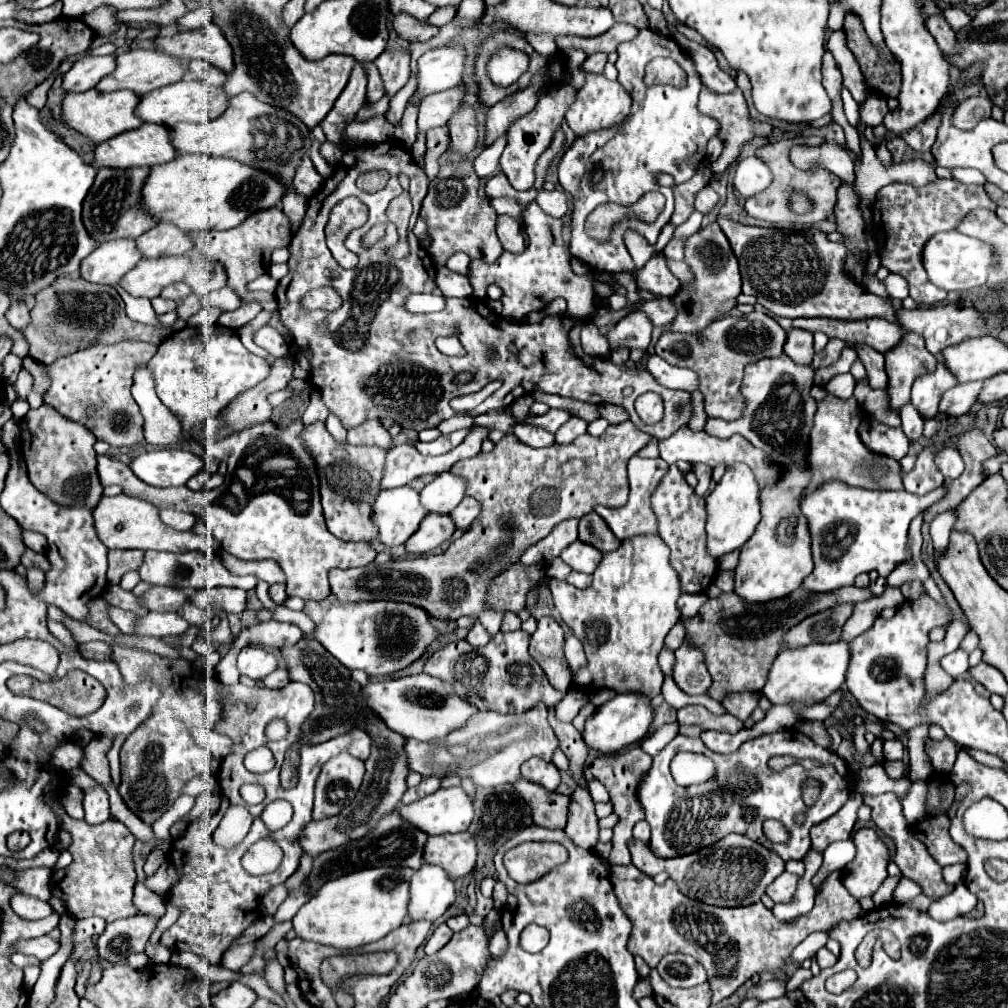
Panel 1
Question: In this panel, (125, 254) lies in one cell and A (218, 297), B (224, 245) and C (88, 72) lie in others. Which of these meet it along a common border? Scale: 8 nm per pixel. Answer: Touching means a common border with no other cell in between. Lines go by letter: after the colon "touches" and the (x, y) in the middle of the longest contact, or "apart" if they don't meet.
A: apart
B: apart
C: apart

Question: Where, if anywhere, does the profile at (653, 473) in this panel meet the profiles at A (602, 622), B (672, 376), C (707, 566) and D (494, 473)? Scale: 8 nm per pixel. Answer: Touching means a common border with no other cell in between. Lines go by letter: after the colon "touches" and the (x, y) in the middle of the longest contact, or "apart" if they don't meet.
A: touches (639, 535)
B: apart
C: touches (652, 500)
D: touches (628, 489)

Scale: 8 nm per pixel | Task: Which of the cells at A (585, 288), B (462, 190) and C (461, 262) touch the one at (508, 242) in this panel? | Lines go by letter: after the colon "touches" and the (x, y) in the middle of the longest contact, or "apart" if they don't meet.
A: touches (525, 240)
B: touches (497, 234)
C: apart

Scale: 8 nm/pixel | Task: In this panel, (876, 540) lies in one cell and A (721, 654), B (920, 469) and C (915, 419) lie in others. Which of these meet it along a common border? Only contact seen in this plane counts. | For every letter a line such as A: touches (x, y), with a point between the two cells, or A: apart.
A: touches (826, 590)
B: touches (917, 494)
C: apart

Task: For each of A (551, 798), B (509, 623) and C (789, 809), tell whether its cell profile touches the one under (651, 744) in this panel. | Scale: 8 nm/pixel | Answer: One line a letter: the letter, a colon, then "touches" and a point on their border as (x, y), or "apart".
A: apart
B: apart
C: touches (666, 745)

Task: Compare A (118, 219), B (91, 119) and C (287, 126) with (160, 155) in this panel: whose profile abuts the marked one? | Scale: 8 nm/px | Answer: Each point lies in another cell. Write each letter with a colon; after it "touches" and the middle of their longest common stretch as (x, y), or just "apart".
A: touches (124, 168)
B: touches (120, 133)
C: touches (172, 143)

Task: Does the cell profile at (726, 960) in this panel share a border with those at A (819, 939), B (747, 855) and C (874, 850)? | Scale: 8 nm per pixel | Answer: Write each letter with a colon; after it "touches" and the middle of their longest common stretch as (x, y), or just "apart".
A: touches (797, 945)
B: touches (707, 903)
C: touches (845, 888)

